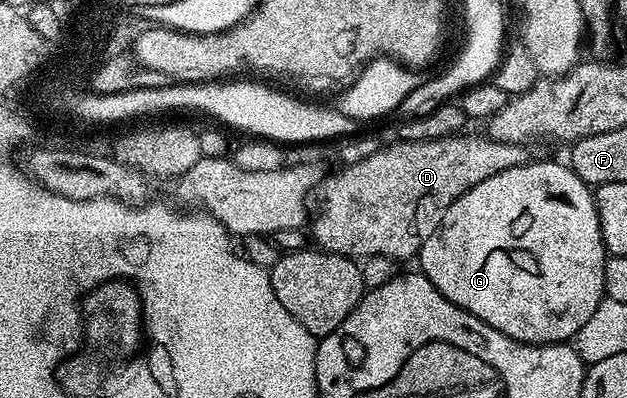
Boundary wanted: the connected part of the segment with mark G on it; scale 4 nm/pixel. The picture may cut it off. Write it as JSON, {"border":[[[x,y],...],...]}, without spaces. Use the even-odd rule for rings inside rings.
{"border":[[[531,160],[508,168],[504,172],[496,172],[496,176],[488,176],[488,180],[480,180],[476,188],[464,192],[464,196],[457,198],[447,208],[437,231],[426,238],[420,251],[420,259],[422,258],[420,270],[428,280],[432,280],[432,284],[448,301],[464,308],[472,316],[484,320],[484,324],[504,332],[506,336],[517,342],[531,342],[534,346],[544,346],[547,342],[569,343],[577,339],[580,328],[588,324],[592,312],[596,312],[598,305],[604,301],[606,292],[604,272],[607,257],[608,251],[606,241],[602,238],[595,191],[587,186],[586,182],[574,170],[571,170],[565,161],[537,162],[537,160]]]}

